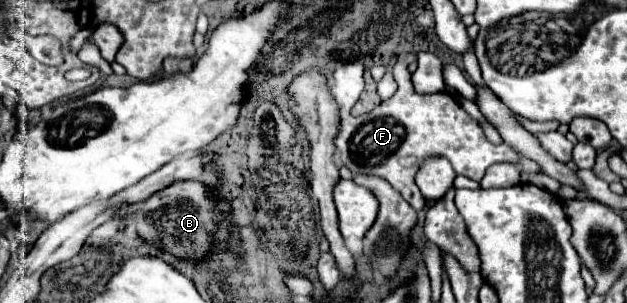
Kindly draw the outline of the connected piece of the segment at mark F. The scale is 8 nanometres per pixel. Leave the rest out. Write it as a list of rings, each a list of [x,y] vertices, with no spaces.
[[[402,54],[392,68],[398,90],[392,98],[378,104],[372,112],[362,116],[352,116],[350,110],[358,102],[364,89],[364,66],[361,62],[339,64],[334,70],[330,94],[338,104],[340,128],[334,138],[338,152],[342,152],[342,164],[350,168],[352,174],[374,174],[388,180],[402,198],[414,208],[424,206],[422,192],[414,184],[414,174],[420,162],[432,154],[446,156],[452,168],[462,176],[472,180],[482,180],[486,168],[496,162],[516,162],[518,156],[508,148],[508,144],[494,146],[486,140],[482,128],[464,112],[464,108],[446,92],[418,94],[412,86],[408,62],[416,60],[416,54]]]

